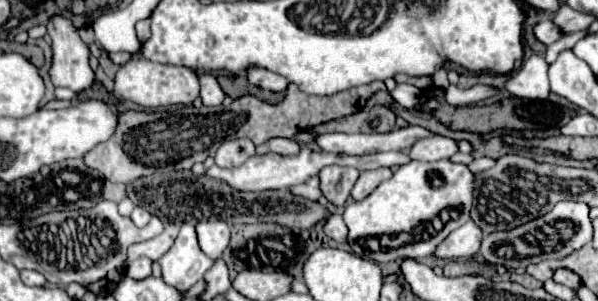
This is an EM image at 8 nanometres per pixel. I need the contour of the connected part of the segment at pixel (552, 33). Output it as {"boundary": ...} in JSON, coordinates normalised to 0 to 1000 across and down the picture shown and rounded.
{"boundary":[[[921,63],[901,70],[901,76],[891,90],[891,110],[895,110],[895,123],[898,123],[908,150],[921,150],[925,136],[931,136],[931,130],[938,123],[938,103],[925,83]]]}

